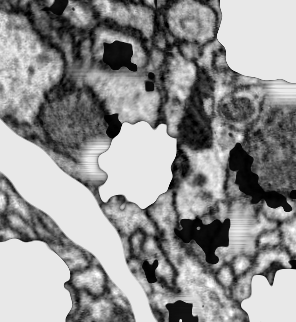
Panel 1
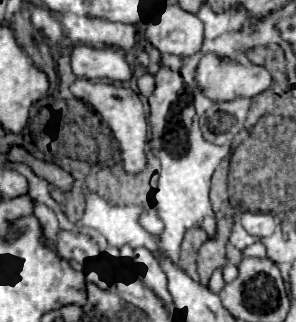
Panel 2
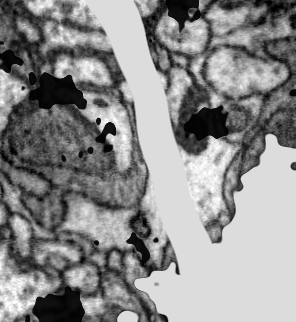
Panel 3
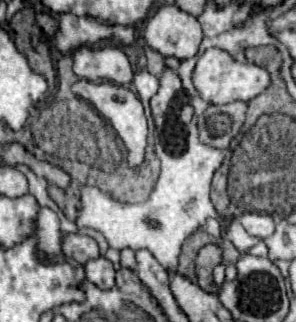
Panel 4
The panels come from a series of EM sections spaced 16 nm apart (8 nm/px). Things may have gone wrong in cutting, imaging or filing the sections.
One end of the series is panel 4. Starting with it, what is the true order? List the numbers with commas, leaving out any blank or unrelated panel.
4, 3, 2, 1

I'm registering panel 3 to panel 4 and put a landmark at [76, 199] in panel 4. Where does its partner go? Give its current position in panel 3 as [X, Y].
[55, 205]

